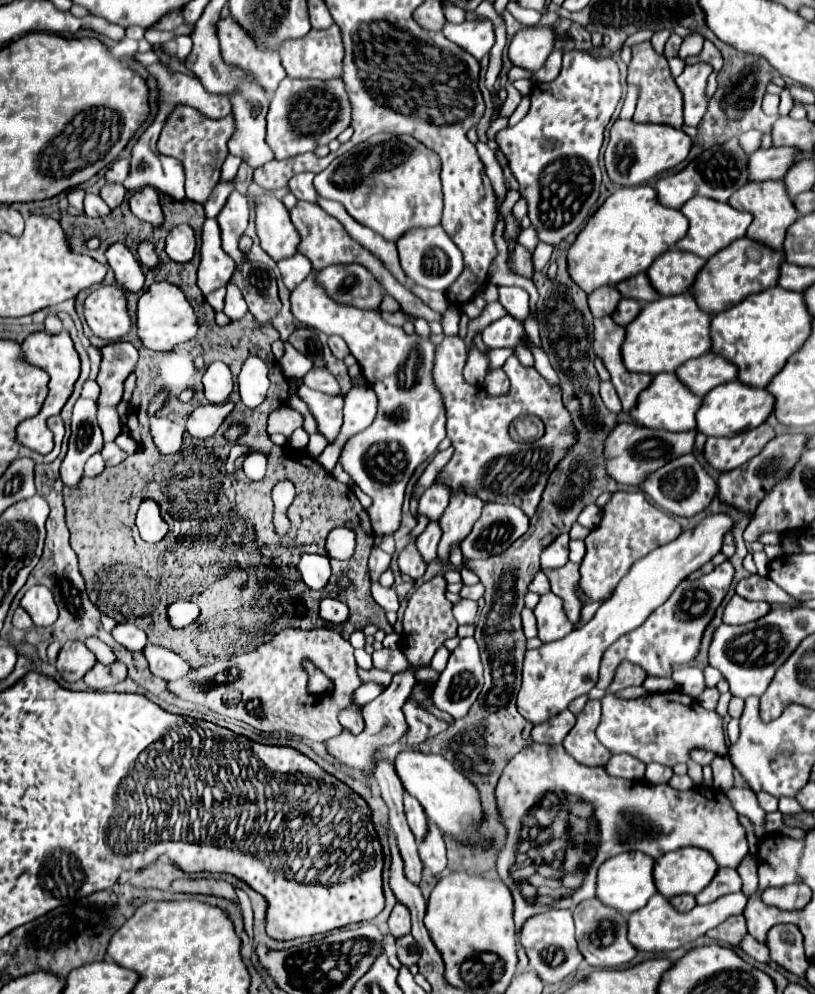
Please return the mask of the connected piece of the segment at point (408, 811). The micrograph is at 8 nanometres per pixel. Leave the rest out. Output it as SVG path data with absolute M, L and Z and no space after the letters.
M404 791L404 815L408 819L412 833L420 841L426 835L426 813L422 811L422 805L418 803L418 799L414 799L408 791Z

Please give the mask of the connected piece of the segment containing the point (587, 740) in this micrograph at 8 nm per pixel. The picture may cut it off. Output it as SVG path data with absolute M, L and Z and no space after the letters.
M589 700L584 711L578 715L576 727L566 735L563 747L584 765L604 765L612 753L597 739L596 728L601 720L601 703L599 700Z

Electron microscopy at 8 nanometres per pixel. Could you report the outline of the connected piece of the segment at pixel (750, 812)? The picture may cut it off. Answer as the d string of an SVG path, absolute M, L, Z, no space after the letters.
M732 787L730 791L726 791L726 797L732 801L732 807L738 815L744 815L752 821L754 825L754 835L758 839L764 839L768 833L764 829L764 823L766 823L766 811L758 805L756 801L756 793L750 791L750 789L738 789L738 787Z

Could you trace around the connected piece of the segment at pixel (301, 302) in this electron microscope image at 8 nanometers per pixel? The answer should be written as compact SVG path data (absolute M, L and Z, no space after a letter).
M312 269L292 291L292 313L304 325L340 335L378 395L380 405L374 423L346 441L340 459L354 483L372 497L368 515L374 533L394 533L400 525L400 509L410 477L420 463L436 453L440 441L446 437L444 407L432 381L434 345L430 345L430 339L406 335L402 329L380 327L378 315L340 315L340 303L326 295L316 275L318 271Z

